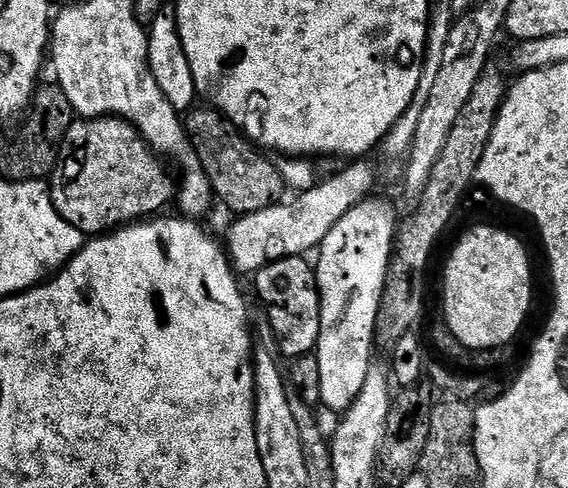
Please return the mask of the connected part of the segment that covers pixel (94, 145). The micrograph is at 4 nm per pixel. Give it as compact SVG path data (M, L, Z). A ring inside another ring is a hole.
M101 115L98 119L80 117L72 122L58 148L58 158L50 176L52 203L57 213L86 237L99 237L125 225L159 216L163 212L160 210L177 198L178 183L174 175L172 179L167 166L169 164L141 137L140 130L125 119L117 119L114 115Z

